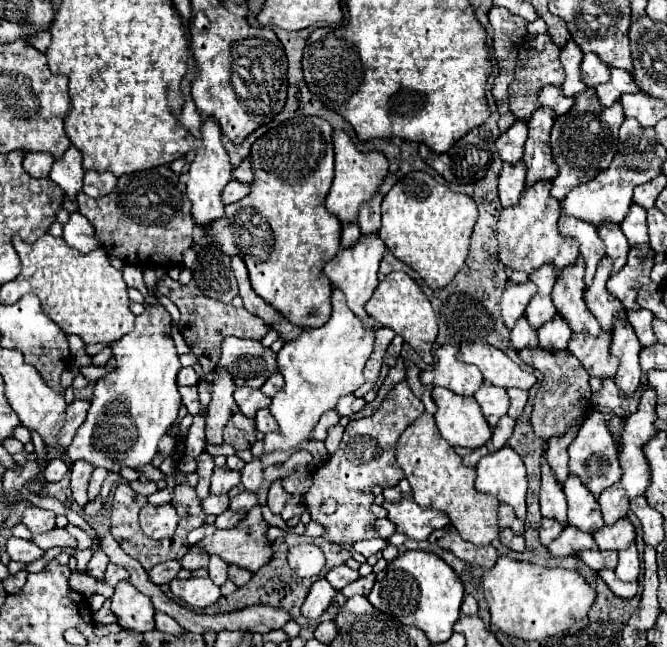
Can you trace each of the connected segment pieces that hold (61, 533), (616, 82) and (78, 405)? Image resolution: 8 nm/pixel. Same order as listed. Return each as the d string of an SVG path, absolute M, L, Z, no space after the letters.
M55 528L47 534L33 536L33 542L43 550L49 550L49 548L55 548L55 546L61 546L61 548L75 548L77 546L75 538L69 536L69 532L65 528Z
M611 68L611 80L607 84L599 84L597 88L597 96L601 100L601 104L605 106L611 106L613 102L617 102L623 94L627 92L637 92L637 84L633 80L633 76L625 70L617 70L617 68Z
M75 400L73 404L67 406L65 410L65 418L61 422L61 432L57 436L57 444L61 444L61 448L67 448L77 432L77 428L85 422L85 412L89 410L89 402L87 400Z

